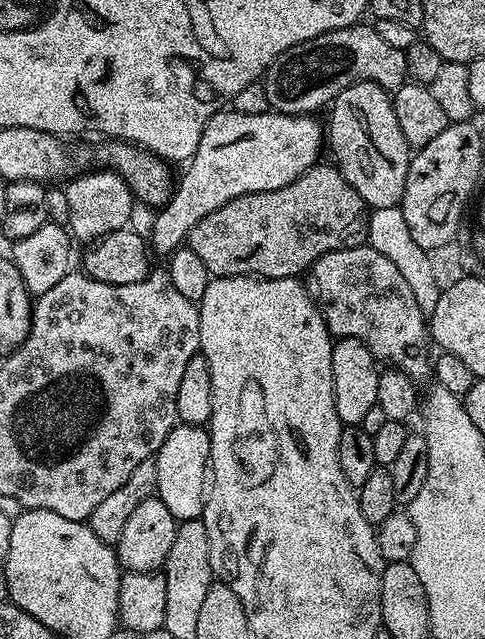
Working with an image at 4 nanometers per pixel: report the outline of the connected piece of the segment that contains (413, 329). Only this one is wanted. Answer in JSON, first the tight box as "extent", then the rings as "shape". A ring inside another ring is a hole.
{"extent":[308,243,432,382],"shape":[[[369,243],[361,244],[355,248],[345,248],[344,250],[332,250],[328,254],[324,254],[314,263],[314,267],[309,269],[308,277],[310,276],[308,287],[313,295],[314,302],[322,312],[322,317],[326,323],[326,329],[330,332],[331,337],[351,336],[360,342],[364,342],[364,346],[368,346],[368,350],[372,350],[374,359],[379,362],[385,362],[387,365],[393,366],[404,375],[409,376],[414,382],[421,382],[425,376],[429,377],[432,372],[432,341],[428,331],[428,320],[422,311],[422,307],[416,302],[416,297],[412,294],[412,286],[408,286],[408,281],[404,278],[404,274],[400,274],[400,270],[396,270],[396,265],[388,262],[388,258],[384,254],[380,254],[380,250],[371,248]]]}

